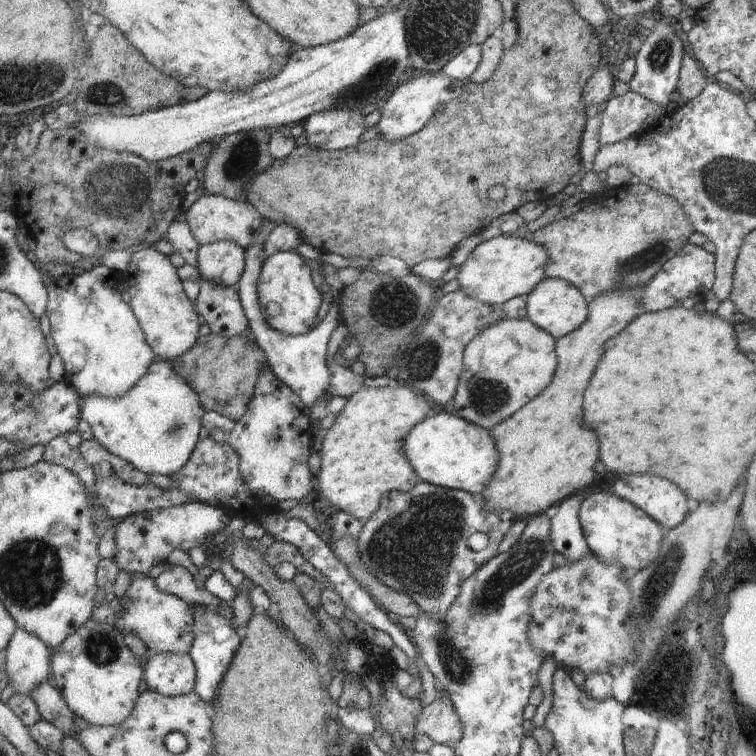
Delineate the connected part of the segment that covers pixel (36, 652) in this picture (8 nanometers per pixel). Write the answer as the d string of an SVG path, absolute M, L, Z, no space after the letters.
M17 628L5 648L5 669L16 694L30 693L50 679L51 650L35 634Z

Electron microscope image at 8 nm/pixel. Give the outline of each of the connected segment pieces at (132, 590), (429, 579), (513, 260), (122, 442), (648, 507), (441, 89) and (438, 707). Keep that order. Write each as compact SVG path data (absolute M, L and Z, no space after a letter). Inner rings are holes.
M133 575L132 585L121 599L125 607L121 611L118 621L120 630L132 631L146 645L152 655L157 654L186 654L192 646L193 610L190 605L177 596L161 593L155 585L154 579L148 575Z
M419 480L407 493L390 491L383 495L379 509L356 538L357 553L363 567L381 583L410 596L421 608L422 614L443 619L460 594L464 580L499 553L499 546L505 535L500 531L500 521L498 512L487 511L482 500L469 492L442 488ZM471 534L482 534L488 544L482 550L472 550L468 546Z
M502 234L477 245L460 266L457 279L460 289L470 298L489 305L502 304L516 297L528 296L545 279L548 263L549 256L544 247L531 238Z
M160 358L123 397L90 395L81 401L81 418L90 424L95 440L108 452L148 475L169 478L190 458L205 411L196 391L175 373L170 362Z
M621 476L609 492L641 508L660 526L673 529L689 513L687 496L675 484L656 476Z
M442 71L437 72L437 74L422 74L422 76L408 80L408 82L396 87L393 95L380 106L381 118L375 124L379 134L378 138L394 143L416 134L424 128L428 119L440 110L441 105L443 108L443 104L458 98L462 91L462 83L454 81Z
M446 696L436 699L425 706L416 719L413 736L428 736L434 743L440 743L454 749L463 737L461 718Z

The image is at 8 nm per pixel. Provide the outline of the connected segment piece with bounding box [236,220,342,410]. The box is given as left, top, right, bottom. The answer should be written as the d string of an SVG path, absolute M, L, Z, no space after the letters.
M263 220L263 225L254 236L255 239L252 246L245 250L245 269L236 286L238 286L239 299L241 300L245 317L248 319L254 342L264 351L267 366L287 387L290 387L296 393L296 396L310 410L314 403L324 399L329 392L331 372L328 370L325 358L330 335L342 322L341 306L336 301L332 302L319 325L305 335L288 336L277 333L266 324L259 309L260 305L257 295L257 284L262 266L259 258L263 253L265 238L268 238L269 232L274 227L275 224L272 221Z

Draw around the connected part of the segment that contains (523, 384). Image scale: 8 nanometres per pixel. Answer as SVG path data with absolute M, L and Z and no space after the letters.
M506 319L486 328L470 341L463 352L463 371L451 401L456 416L490 432L517 410L536 398L551 382L557 367L555 338L528 319Z

